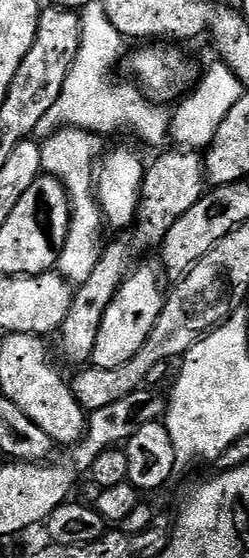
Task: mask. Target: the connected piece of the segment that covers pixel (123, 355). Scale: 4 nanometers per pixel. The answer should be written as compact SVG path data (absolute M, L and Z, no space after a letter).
M141 265L126 278L112 299L108 311L104 311L104 319L96 335L93 364L100 367L120 367L120 363L128 363L132 355L136 355L136 351L144 347L144 339L148 339L152 327L156 327L156 319L162 310L164 289L162 293L162 285L158 282L159 270L154 270L150 265Z

